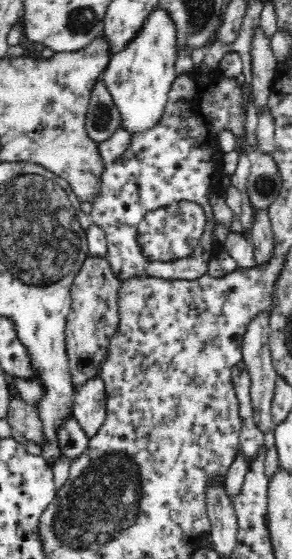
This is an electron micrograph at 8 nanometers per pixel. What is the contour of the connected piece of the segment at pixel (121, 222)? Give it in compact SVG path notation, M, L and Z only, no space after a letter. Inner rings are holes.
M198 67L198 69L178 75L169 88L170 91L167 93L160 119L153 126L145 130L136 130L130 134L126 149L113 162L104 165L97 181L97 190L93 193L90 219L105 233L108 244L106 259L119 280L140 277L140 275L151 275L151 277L160 277L165 280L196 280L207 275L208 265L216 257L219 248L216 246L216 234L214 234L216 218L214 218L212 212L214 209L210 203L212 193L218 193L222 189L222 185L220 185L222 173L216 173L216 171L223 171L223 154L218 144L218 135L220 135L220 131L226 129L226 131L234 133L237 145L248 146L244 128L246 110L241 103L241 86L237 77L229 77L226 72L220 71L220 69L218 71L210 69L208 73L204 73ZM182 200L194 201L204 208L206 227L198 247L182 260L148 261L140 253L140 248L136 243L138 222L148 211Z

